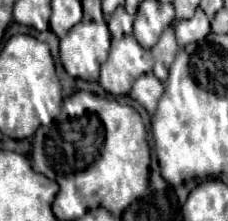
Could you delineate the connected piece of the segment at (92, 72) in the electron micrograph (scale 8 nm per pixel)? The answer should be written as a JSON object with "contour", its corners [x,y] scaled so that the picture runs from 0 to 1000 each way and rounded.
{"contour":[[[346,104],[329,113],[276,176],[268,176],[268,285],[285,321],[329,357],[373,367],[425,367],[434,357],[434,303],[469,267],[478,240],[487,158],[469,131],[469,104]]]}

